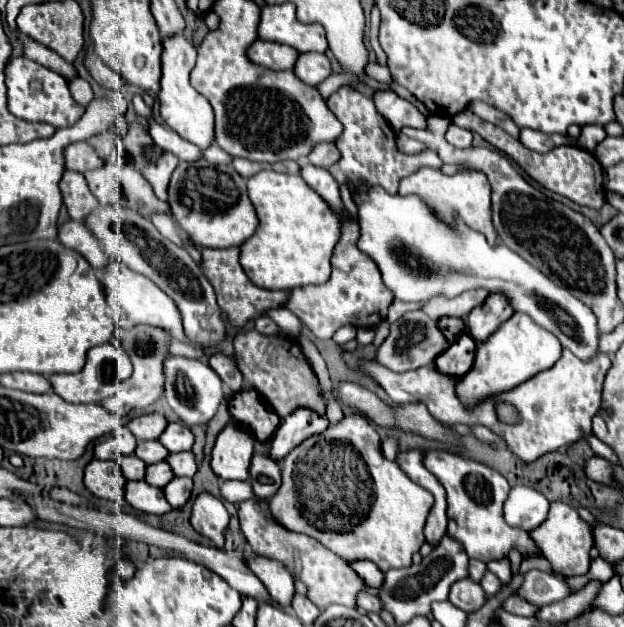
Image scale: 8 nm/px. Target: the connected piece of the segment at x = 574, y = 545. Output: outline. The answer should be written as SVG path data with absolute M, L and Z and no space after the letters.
M551 503L549 517L537 529L531 531L533 541L543 551L543 557L553 565L561 575L585 575L591 565L589 551L593 547L593 535L589 525L579 517L579 513L565 503Z

